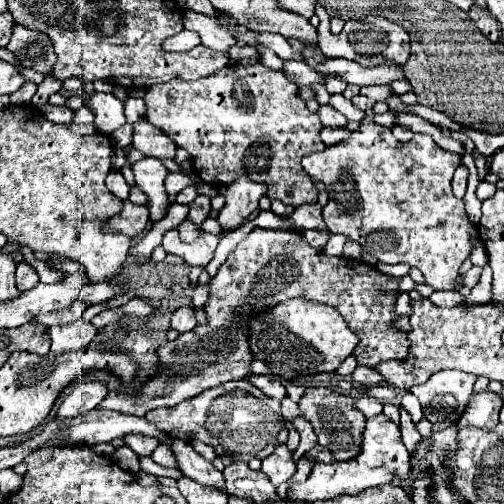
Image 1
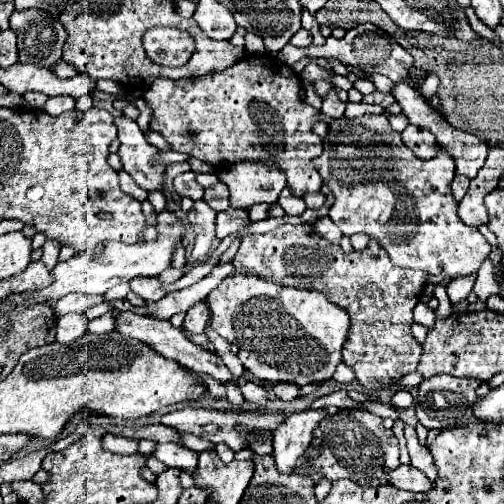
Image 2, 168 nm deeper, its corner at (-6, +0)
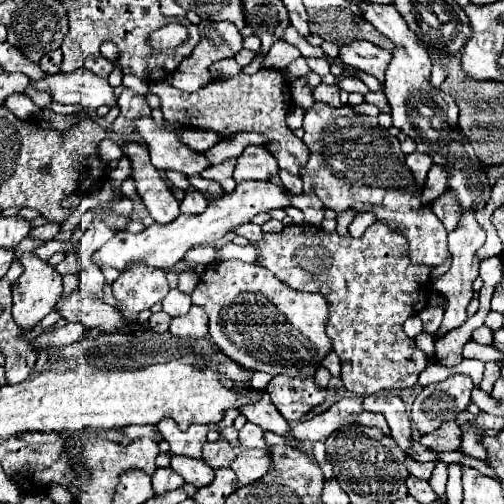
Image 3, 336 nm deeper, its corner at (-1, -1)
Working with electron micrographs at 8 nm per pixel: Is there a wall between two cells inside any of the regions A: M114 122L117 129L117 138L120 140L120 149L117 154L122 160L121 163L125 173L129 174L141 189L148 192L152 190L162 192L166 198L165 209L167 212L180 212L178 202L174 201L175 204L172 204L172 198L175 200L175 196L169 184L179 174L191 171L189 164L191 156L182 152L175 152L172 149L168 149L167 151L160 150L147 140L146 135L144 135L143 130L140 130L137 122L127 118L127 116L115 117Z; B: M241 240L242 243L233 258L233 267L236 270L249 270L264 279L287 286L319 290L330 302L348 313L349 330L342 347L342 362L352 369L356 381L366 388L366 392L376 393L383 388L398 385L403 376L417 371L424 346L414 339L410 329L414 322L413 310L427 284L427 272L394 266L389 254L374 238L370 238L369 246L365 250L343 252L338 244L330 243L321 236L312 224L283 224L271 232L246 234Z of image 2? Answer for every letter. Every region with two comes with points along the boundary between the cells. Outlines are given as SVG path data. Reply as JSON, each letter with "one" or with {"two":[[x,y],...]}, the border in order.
{"A":{"two":[[188,162],[173,162],[166,167],[164,180],[168,184]]},"B":"one"}

